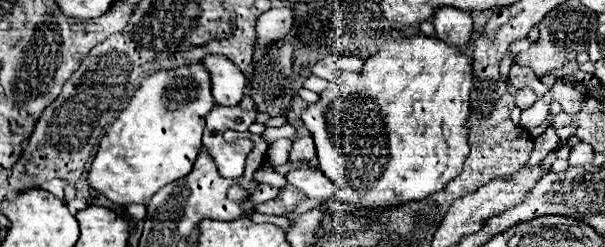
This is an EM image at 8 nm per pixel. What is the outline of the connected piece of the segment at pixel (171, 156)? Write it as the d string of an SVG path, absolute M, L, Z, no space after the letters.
M201 64L161 70L143 80L99 144L87 182L113 204L149 204L155 192L187 176L201 148L205 114L213 108L211 82Z

